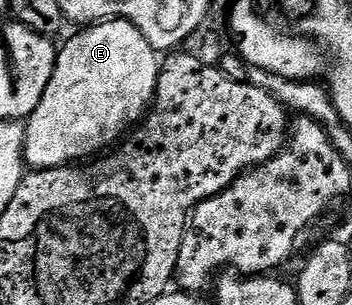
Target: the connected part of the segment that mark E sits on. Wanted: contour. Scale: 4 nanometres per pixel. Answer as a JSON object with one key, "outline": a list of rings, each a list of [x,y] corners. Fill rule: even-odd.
{"outline":[[[121,19],[100,21],[96,25],[79,28],[77,32],[66,46],[58,49],[52,79],[48,79],[48,87],[44,87],[44,95],[40,95],[36,111],[32,111],[25,122],[24,161],[31,170],[55,169],[61,165],[82,163],[109,150],[127,130],[137,126],[145,118],[153,102],[158,86],[160,57],[154,52],[148,39],[144,39],[144,35],[140,35],[140,31],[132,27],[132,23]]]}

